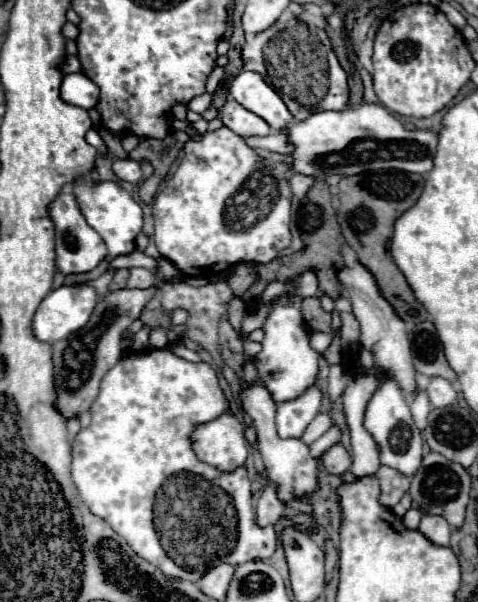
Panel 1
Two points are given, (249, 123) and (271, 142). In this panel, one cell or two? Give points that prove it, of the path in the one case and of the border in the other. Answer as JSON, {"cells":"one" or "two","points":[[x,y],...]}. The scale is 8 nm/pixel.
{"cells":"two","points":[[244,139],[250,136],[268,136],[268,134],[271,134],[272,130]]}

